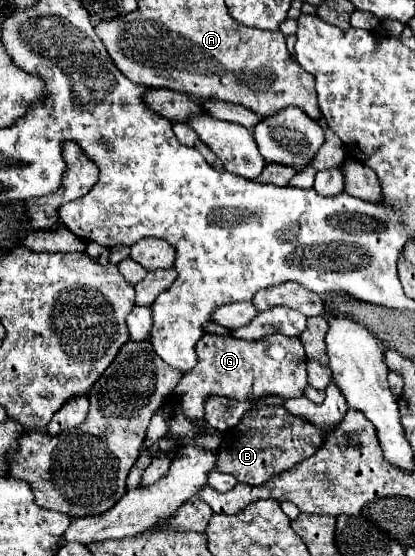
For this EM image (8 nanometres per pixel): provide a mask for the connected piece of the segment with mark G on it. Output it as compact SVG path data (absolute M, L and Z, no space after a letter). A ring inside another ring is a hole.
M204 334L196 346L198 364L176 386L182 412L188 420L204 422L204 404L212 396L230 400L260 400L264 396L300 398L308 384L306 354L300 338L272 334L262 340L238 340L232 336Z

